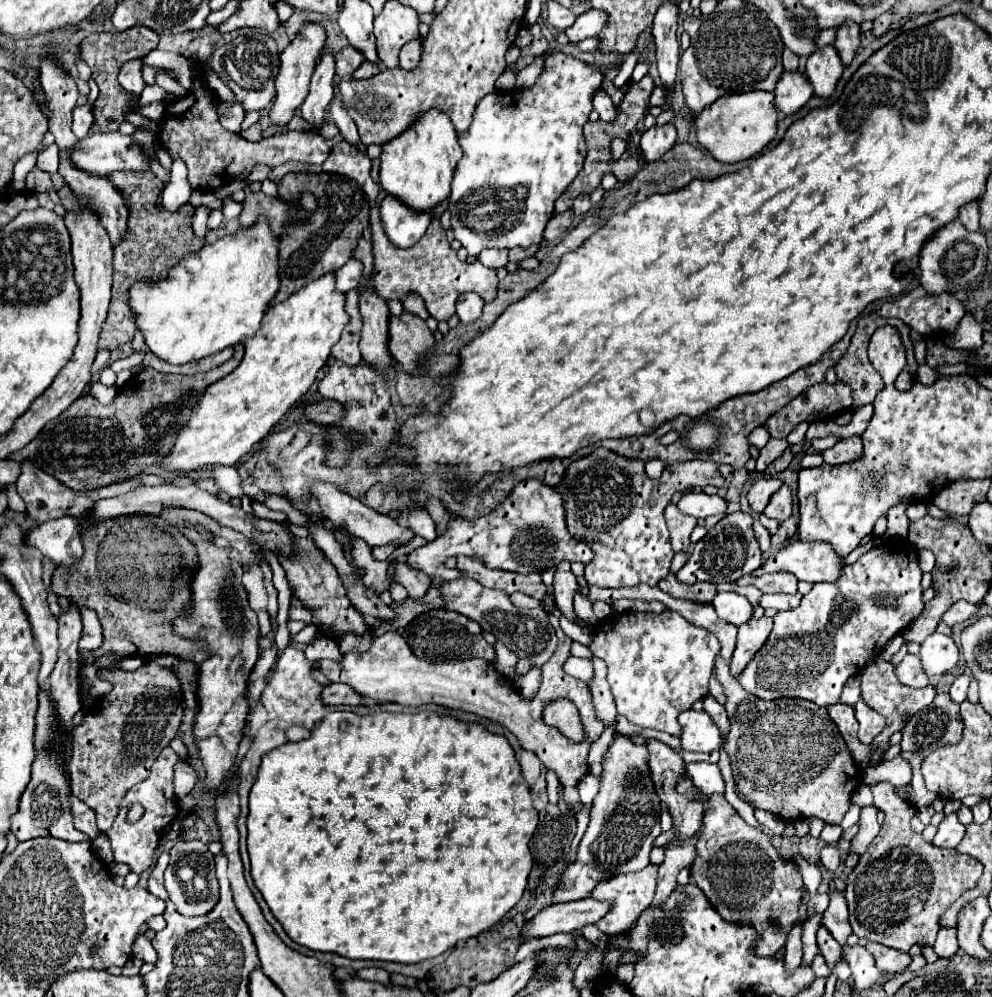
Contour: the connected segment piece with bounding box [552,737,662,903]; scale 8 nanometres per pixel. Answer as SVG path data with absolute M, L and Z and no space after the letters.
M616 737L604 753L604 773L600 779L600 793L594 799L588 829L576 849L572 865L554 887L552 903L578 901L590 895L602 879L626 871L642 871L650 863L652 841L660 835L660 799L654 791L650 769L646 765L648 751L644 745L634 745L626 737Z

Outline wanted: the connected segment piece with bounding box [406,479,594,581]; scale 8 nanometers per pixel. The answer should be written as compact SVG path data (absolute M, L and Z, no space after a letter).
M522 481L516 485L512 495L488 517L480 517L476 521L464 521L460 517L452 517L448 523L446 535L426 543L408 553L406 565L418 571L424 571L428 577L452 581L460 577L456 569L448 569L444 561L448 557L468 555L478 559L490 569L504 569L516 573L542 573L546 569L556 567L562 561L574 563L590 563L594 551L586 541L572 537L566 531L566 511L562 507L562 495L556 489L544 485L542 481Z

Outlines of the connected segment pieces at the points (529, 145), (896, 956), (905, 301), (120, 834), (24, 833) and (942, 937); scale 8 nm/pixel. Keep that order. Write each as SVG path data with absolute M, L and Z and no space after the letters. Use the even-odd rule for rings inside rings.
M560 53L544 55L544 69L528 89L492 91L474 109L474 121L468 131L458 135L464 151L452 179L448 211L452 215L454 237L468 255L478 257L482 249L528 249L542 241L546 223L554 213L554 201L576 179L586 159L582 127L592 113L592 97L602 89L604 75L588 63Z
M868 943L866 949L872 953L878 969L884 971L884 973L890 973L890 975L904 971L910 965L910 961L912 961L908 953L902 953L902 951L884 947L880 943Z
M922 285L914 287L912 291L908 291L906 295L900 295L896 299L890 299L890 301L884 301L876 313L880 317L898 317L902 319L912 331L920 333L920 335L934 335L938 331L954 331L958 321L962 319L962 315L966 313L964 305L952 295L952 293L946 293L946 295L928 295L928 291L924 291Z
M170 747L162 749L162 753L158 755L154 767L151 768L150 777L146 781L134 785L130 791L126 791L126 795L122 797L122 803L118 807L118 815L114 819L114 825L106 833L110 837L110 843L112 843L114 861L116 863L126 863L134 873L142 873L142 871L146 871L154 863L154 851L158 847L158 841L160 841L162 833L178 817L178 805L176 805L172 775L174 775L176 763L180 763L182 759L190 763L190 757L188 755L186 757L180 757ZM128 803L142 803L144 805L146 813L144 813L144 817L140 821L136 821L136 823L126 823L124 821Z
M46 749L44 753L36 753L36 759L32 763L32 781L28 783L20 799L18 813L12 817L12 833L16 835L18 841L28 841L34 837L58 837L64 841L86 841L88 839L86 835L74 829L72 811L70 811L70 777L64 765L66 765L66 755L62 753L62 749Z
M940 929L934 943L934 953L938 957L952 957L956 951L958 951L958 941L954 929Z

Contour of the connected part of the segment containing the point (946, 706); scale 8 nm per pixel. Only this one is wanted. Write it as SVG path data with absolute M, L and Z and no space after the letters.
M938 691L930 707L918 711L908 725L902 729L902 751L930 751L958 743L962 737L960 707L950 699L948 693Z

